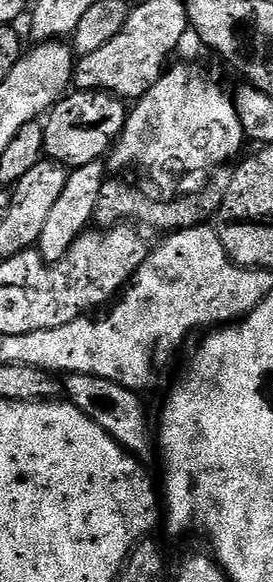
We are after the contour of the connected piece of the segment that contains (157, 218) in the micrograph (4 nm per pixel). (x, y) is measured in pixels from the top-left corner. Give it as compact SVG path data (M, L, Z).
M219 167L209 174L210 182L199 193L190 193L187 197L176 198L175 201L162 201L159 205L152 198L145 197L140 190L133 189L128 182L108 179L100 187L93 224L102 229L113 229L115 225L123 223L133 223L138 227L147 225L150 229L159 229L159 234L162 235L205 225L217 214L219 207L224 203L224 195L228 195L228 187L232 187L233 174L233 168Z

